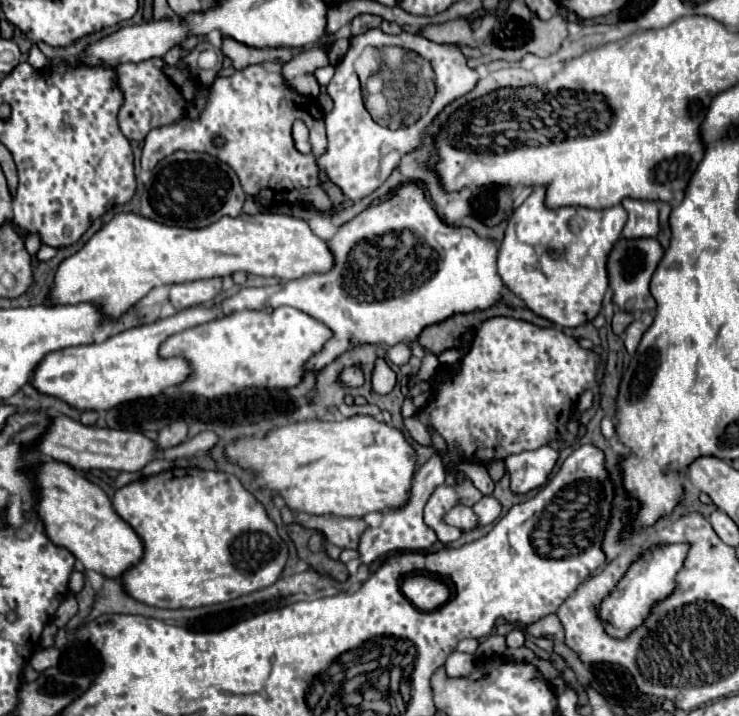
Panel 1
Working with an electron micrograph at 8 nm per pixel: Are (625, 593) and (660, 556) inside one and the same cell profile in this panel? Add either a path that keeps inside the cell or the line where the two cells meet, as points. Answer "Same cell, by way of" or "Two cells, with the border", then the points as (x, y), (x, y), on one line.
Same cell, by way of (632, 586), (642, 582)

